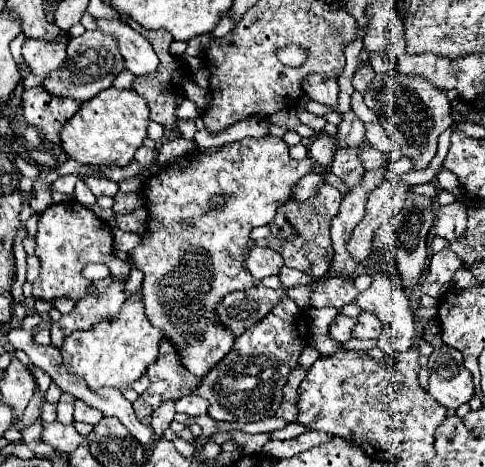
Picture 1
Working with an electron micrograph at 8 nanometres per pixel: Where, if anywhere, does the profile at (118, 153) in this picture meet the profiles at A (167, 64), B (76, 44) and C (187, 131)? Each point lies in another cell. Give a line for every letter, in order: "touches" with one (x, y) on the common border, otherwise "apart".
A: touches (146, 101)
B: touches (96, 94)
C: apart

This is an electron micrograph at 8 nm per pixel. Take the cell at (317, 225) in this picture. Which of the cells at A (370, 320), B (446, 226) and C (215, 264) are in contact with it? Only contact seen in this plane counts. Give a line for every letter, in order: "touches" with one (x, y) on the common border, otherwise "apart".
A: apart
B: apart
C: touches (277, 210)

